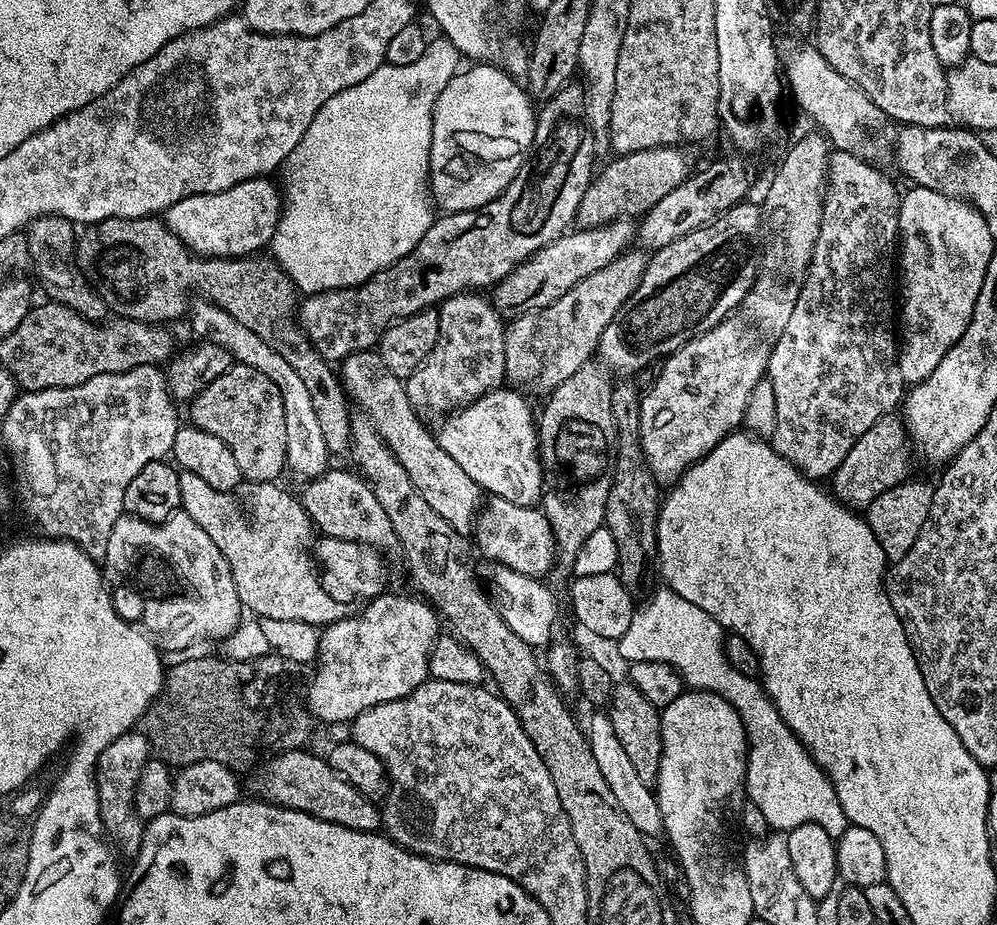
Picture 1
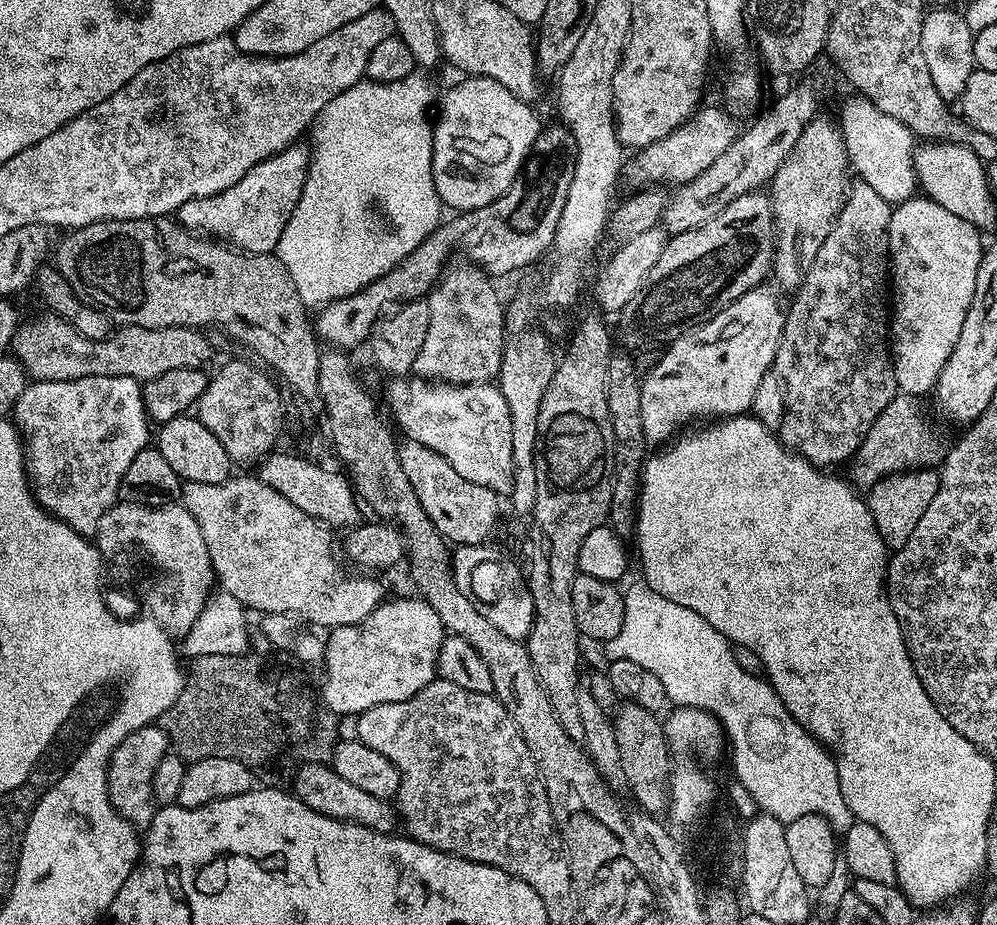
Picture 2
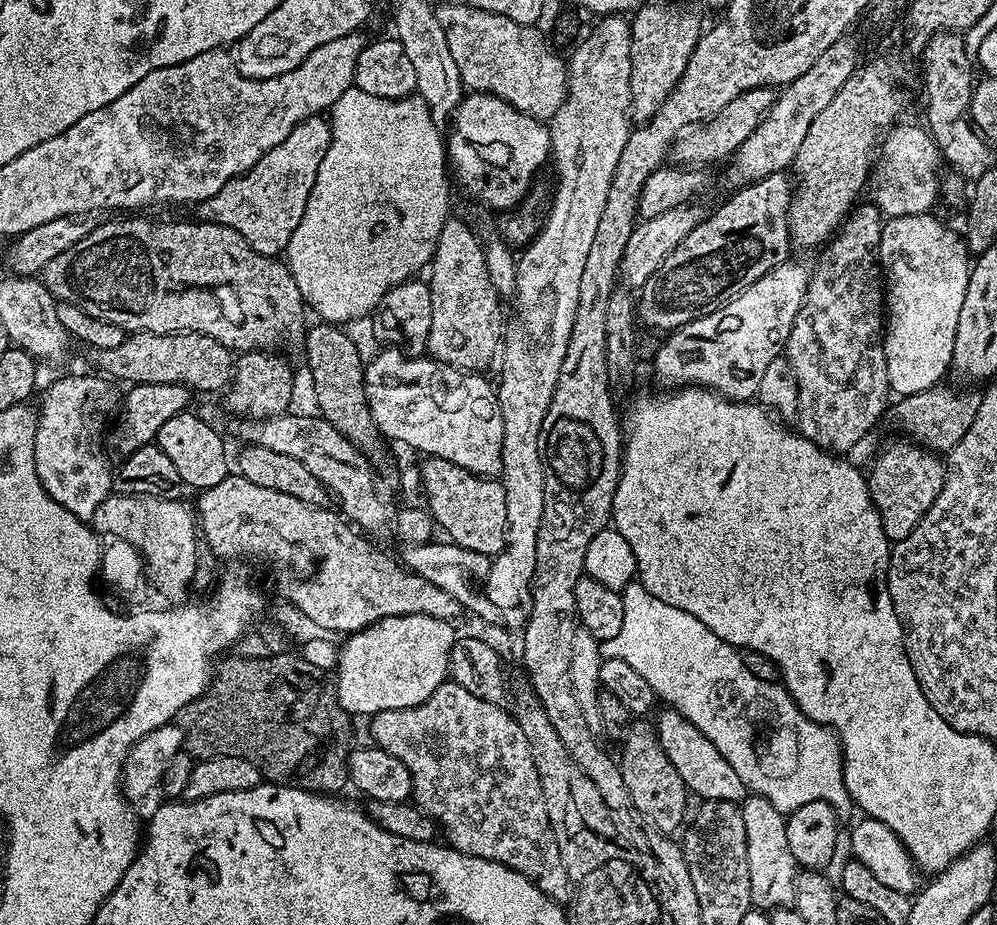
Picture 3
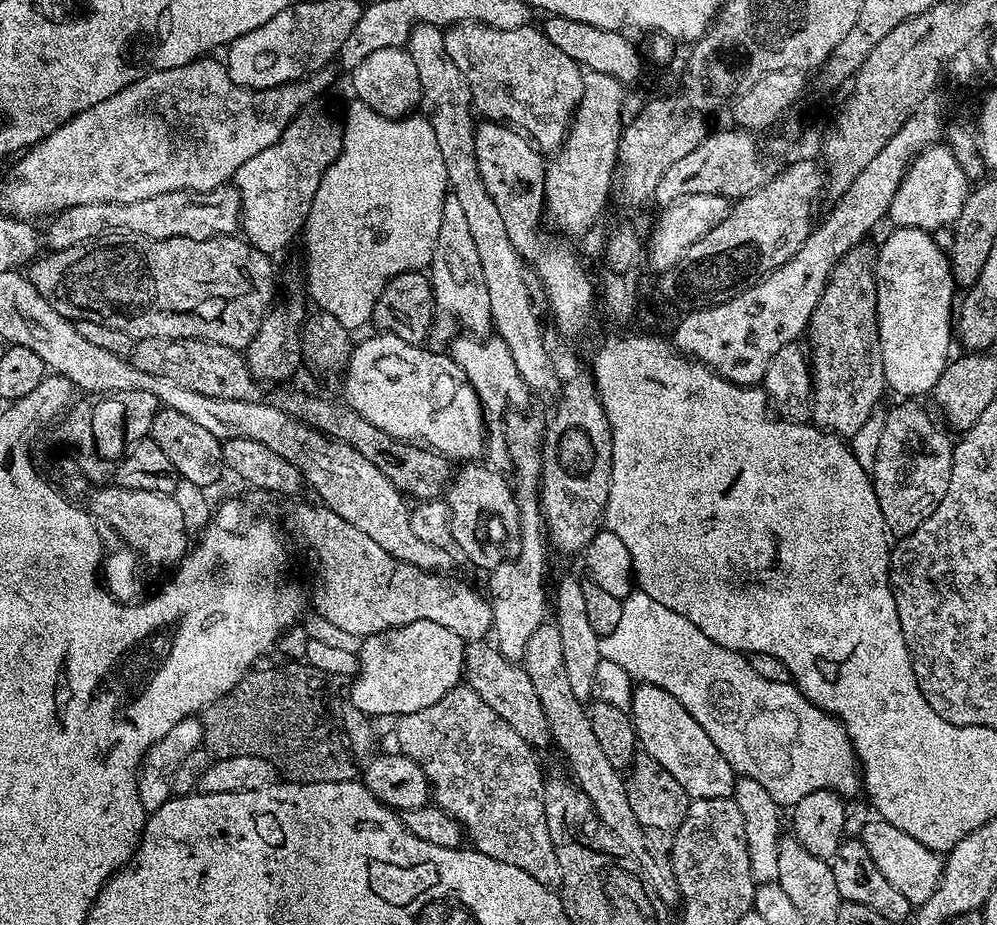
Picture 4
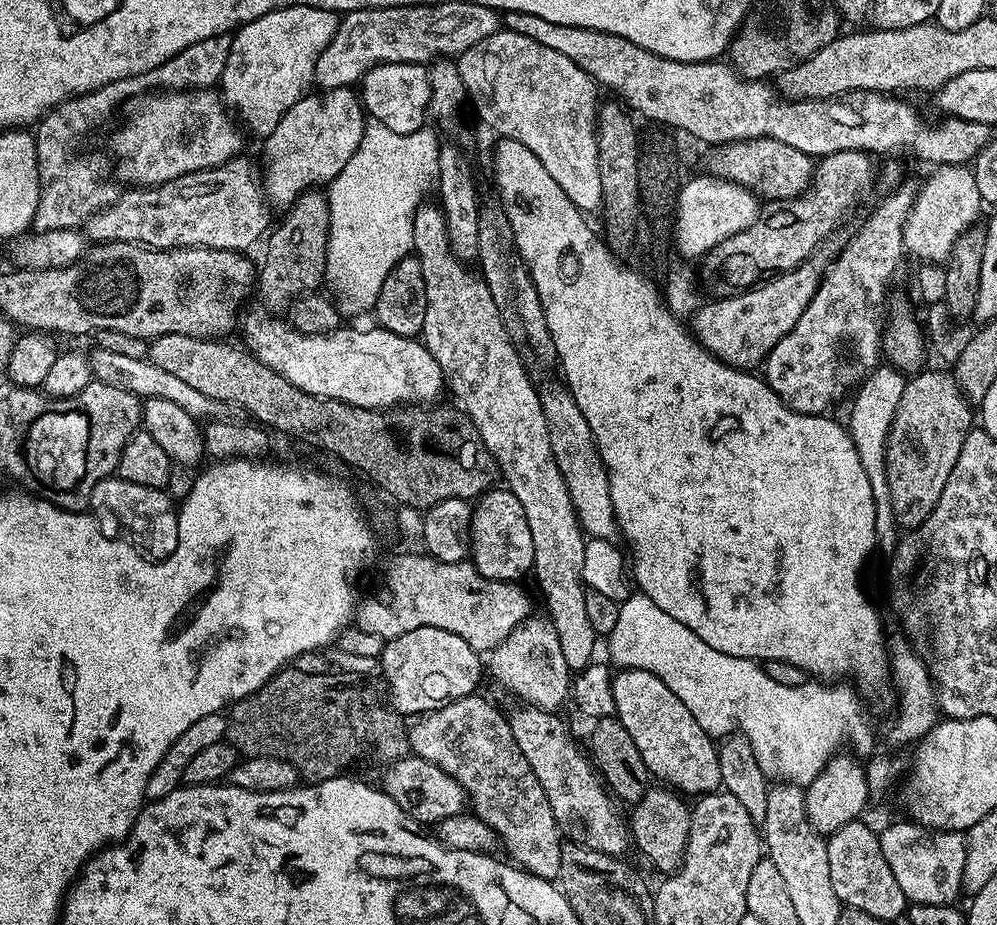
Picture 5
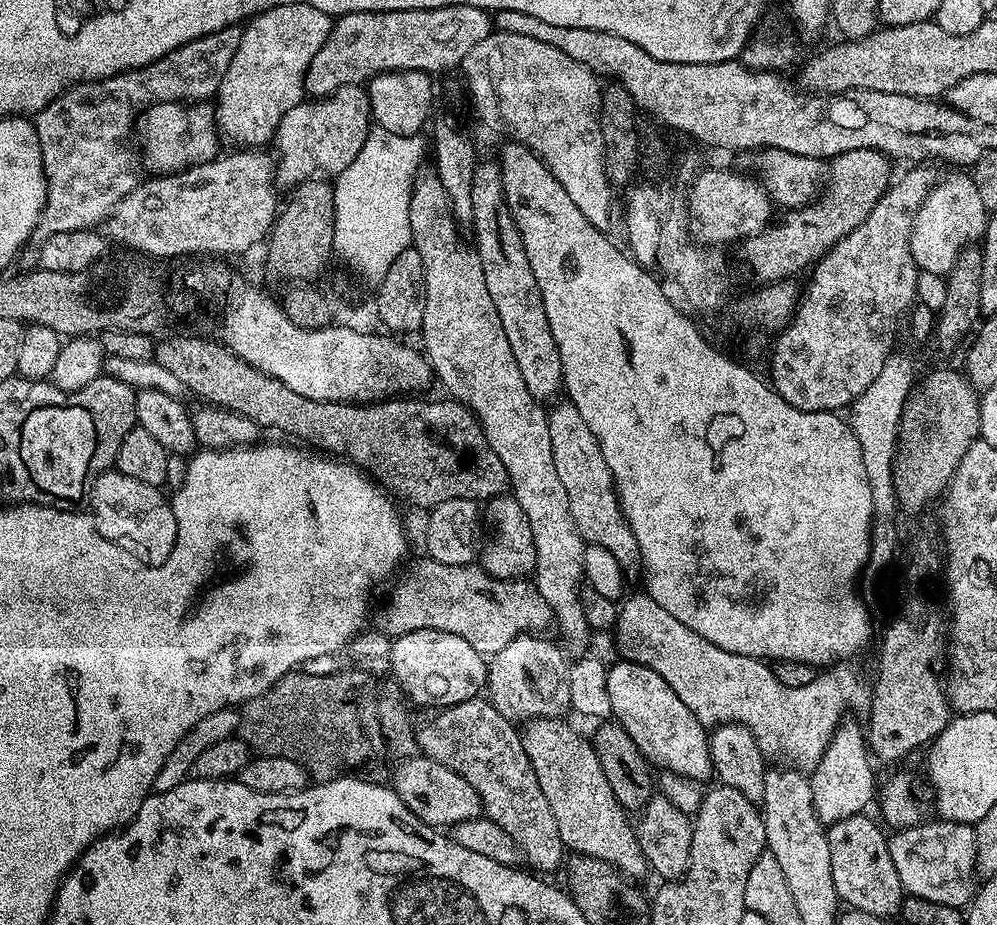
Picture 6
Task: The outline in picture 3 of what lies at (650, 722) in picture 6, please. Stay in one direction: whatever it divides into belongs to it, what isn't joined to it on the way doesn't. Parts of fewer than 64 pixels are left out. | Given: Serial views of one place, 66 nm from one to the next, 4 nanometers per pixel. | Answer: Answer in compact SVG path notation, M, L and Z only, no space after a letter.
M673 708L663 709L664 712L656 721L657 736L660 745L666 750L667 757L678 770L679 777L682 778L688 790L699 799L714 801L734 801L743 803L749 795L748 788L734 771L734 766L726 761L720 752L720 748L701 731L699 725L692 724L680 712Z

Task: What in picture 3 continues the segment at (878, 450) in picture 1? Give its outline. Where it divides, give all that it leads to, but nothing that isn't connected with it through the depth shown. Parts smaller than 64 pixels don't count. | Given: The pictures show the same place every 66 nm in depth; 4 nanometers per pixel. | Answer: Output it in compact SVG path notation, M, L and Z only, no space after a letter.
M939 382L930 389L922 390L921 393L900 396L896 400L897 404L895 401L890 408L893 422L902 431L912 432L911 439L915 443L937 454L947 454L954 446L958 446L958 442L962 442L966 430L974 426L981 398L979 391L967 392L964 388L951 388L946 383Z

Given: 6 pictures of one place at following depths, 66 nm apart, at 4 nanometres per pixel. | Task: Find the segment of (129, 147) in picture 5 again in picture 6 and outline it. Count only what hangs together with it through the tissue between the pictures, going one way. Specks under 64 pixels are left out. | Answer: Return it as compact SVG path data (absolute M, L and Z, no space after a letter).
M208 102L152 109L148 113L148 119L141 122L141 128L152 174L176 173L200 163L209 163L221 151L219 148L222 145L222 136L216 127L216 110Z

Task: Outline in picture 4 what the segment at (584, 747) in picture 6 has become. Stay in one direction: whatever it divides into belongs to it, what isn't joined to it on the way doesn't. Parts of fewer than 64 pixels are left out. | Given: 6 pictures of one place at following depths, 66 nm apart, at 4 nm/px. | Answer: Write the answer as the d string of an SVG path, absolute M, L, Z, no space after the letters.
M487 639L470 640L465 643L463 679L466 681L467 687L472 688L474 694L478 694L478 698L482 698L482 702L486 702L486 706L490 706L490 710L494 710L494 714L498 714L498 718L506 718L506 722L510 722L510 726L514 726L514 730L518 730L518 734L527 744L531 744L533 749L540 750L544 743L547 745L551 741L552 732L548 729L548 719L538 702L538 694L534 694L534 682L530 682L525 668L515 660L506 659L496 649L495 643L489 642Z

